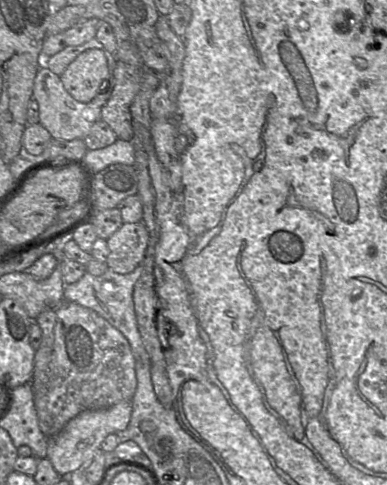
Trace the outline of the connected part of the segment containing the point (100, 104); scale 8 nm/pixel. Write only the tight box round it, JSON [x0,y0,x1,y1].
[32,68,115,139]

